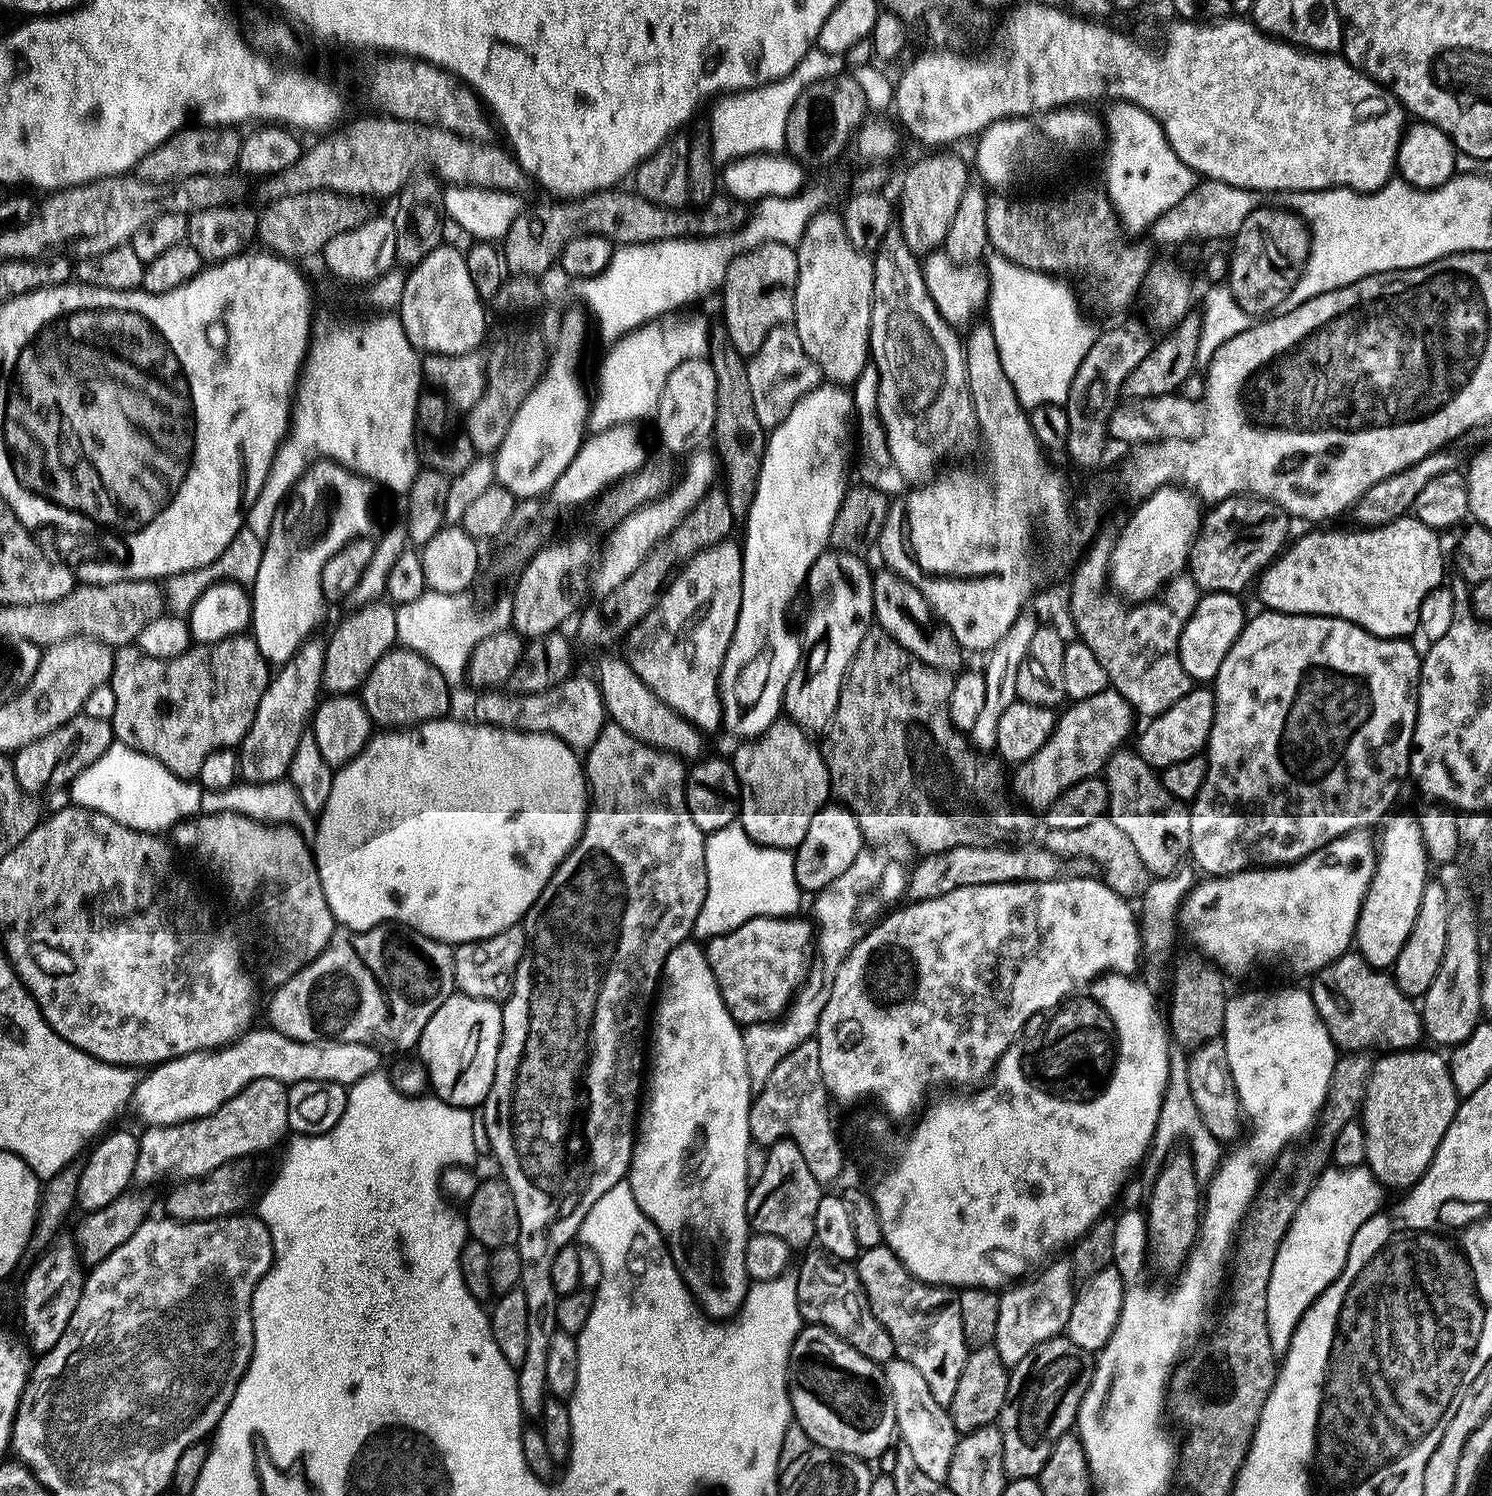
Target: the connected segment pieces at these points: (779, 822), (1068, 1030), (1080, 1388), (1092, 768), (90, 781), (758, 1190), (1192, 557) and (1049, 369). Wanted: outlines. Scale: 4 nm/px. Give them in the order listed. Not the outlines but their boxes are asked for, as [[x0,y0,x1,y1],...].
[[730,718,832,850],[1023,1000,1116,1100],[998,1334,1093,1480],[1012,690,1133,810],[70,742,202,834],[748,1140,822,1249],[1187,494,1290,593],[986,254,1097,410]]

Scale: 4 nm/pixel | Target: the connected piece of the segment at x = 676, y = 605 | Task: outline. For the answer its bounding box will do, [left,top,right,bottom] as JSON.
[622,538,744,734]

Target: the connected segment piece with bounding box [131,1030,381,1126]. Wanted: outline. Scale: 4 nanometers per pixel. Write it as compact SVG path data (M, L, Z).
M249 1030L239 1040L215 1050L204 1052L191 1052L180 1056L176 1060L168 1060L164 1064L155 1065L149 1076L145 1075L131 1103L136 1104L136 1112L148 1126L157 1124L180 1124L183 1120L194 1120L197 1116L208 1116L218 1106L222 1106L234 1094L241 1092L250 1082L258 1078L274 1078L284 1081L291 1086L300 1080L325 1080L326 1082L338 1082L345 1086L351 1086L362 1078L366 1078L372 1072L381 1067L381 1053L371 1044L355 1044L354 1042L342 1042L341 1040L325 1040L315 1044L307 1044L301 1040L291 1040L281 1032L267 1030L268 1032L255 1032Z

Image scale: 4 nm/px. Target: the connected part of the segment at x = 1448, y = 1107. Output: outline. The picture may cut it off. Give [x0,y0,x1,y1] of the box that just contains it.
[1362,1050,1458,1190]

